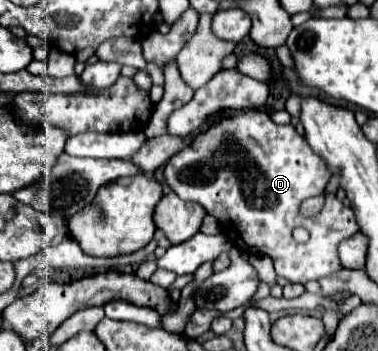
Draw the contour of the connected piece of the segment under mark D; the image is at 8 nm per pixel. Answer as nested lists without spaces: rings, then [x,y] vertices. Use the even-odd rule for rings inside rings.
[[[263,111],[235,113],[233,117],[209,127],[207,131],[197,135],[193,145],[173,155],[163,169],[165,183],[173,193],[177,193],[183,201],[199,203],[209,215],[219,219],[223,235],[243,253],[263,253],[271,257],[277,275],[285,277],[291,283],[319,281],[321,277],[343,269],[337,255],[337,245],[359,231],[353,211],[343,207],[335,193],[327,193],[331,175],[333,173],[329,171],[327,163],[311,151],[307,141],[297,135],[293,125],[277,125]],[[313,195],[327,195],[327,205],[319,215],[305,219],[299,215],[299,205],[303,199]],[[295,227],[305,227],[309,231],[311,239],[305,245],[295,243],[291,235]]]

